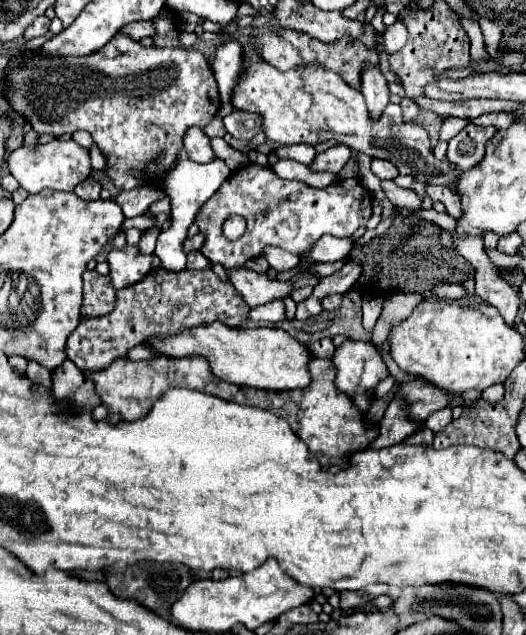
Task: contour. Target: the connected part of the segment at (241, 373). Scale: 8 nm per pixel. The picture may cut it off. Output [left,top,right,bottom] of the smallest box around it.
[144,324,312,390]

